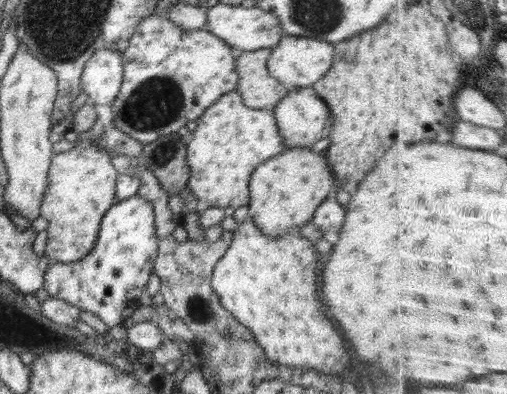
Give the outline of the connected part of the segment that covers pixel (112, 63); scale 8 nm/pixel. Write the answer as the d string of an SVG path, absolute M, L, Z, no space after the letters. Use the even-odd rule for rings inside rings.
M97 50L85 63L81 88L93 104L112 106L123 84L121 55L113 50Z

